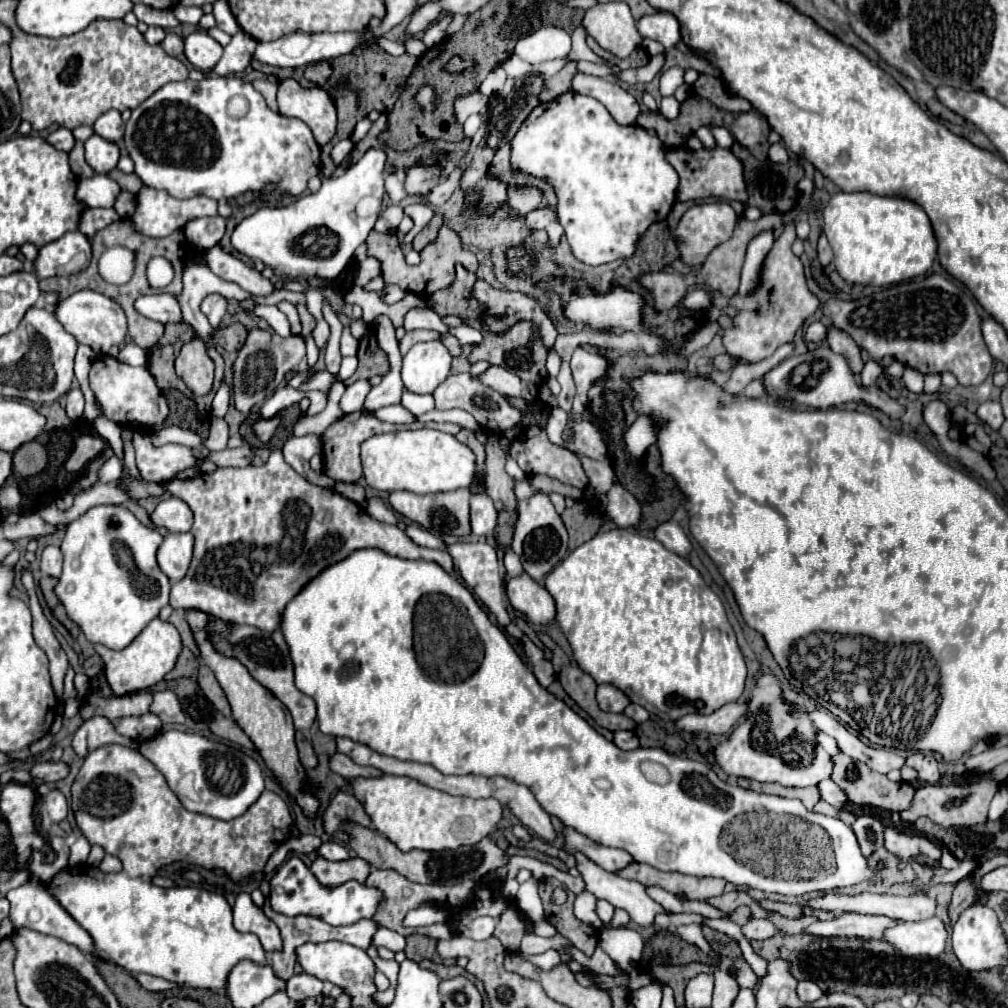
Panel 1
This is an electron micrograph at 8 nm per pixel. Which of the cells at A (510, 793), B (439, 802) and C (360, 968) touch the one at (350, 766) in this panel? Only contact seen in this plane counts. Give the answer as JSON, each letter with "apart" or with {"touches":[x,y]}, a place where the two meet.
{"A":{"touches":[360,764]},"B":{"touches":[366,777]},"C":"apart"}

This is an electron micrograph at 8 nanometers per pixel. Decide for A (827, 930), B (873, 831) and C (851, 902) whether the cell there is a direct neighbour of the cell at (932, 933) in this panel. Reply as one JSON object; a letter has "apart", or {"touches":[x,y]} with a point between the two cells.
{"A":{"touches":[891,927]},"B":"apart","C":{"touches":[919,920]}}

